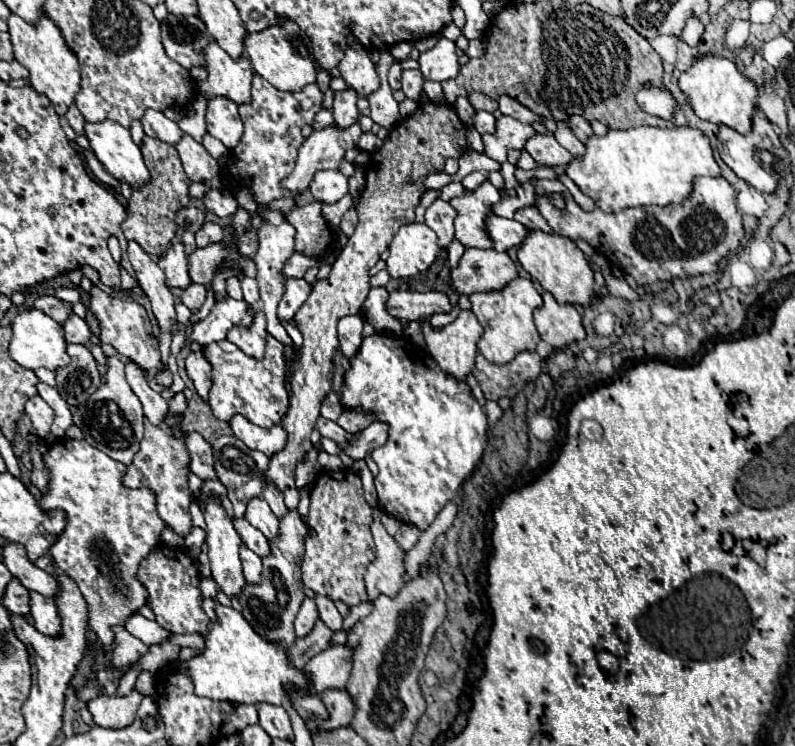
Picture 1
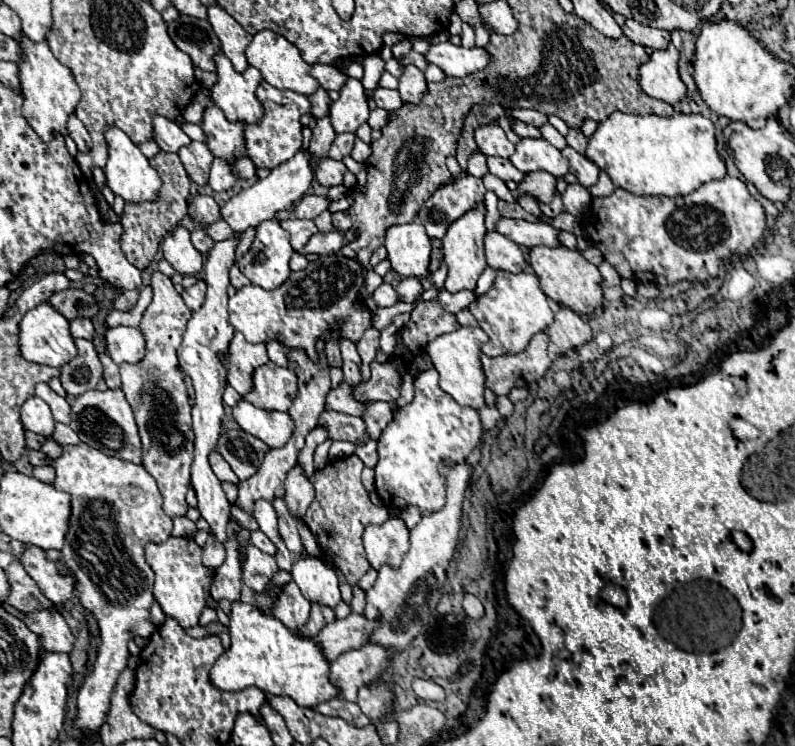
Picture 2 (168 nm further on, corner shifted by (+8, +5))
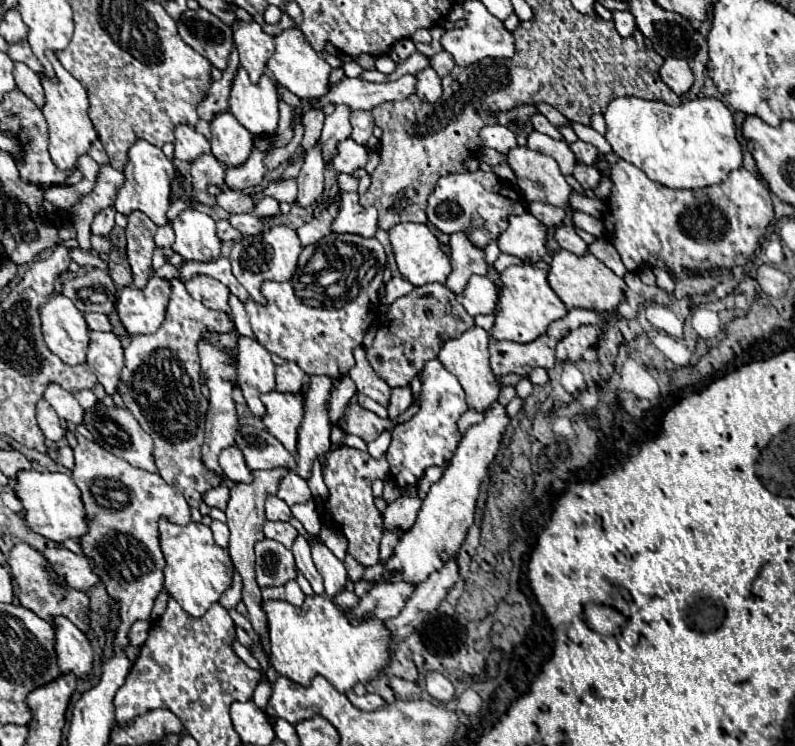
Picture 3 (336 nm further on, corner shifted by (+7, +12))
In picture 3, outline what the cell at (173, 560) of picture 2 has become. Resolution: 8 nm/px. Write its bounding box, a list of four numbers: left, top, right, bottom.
[160,519,232,617]

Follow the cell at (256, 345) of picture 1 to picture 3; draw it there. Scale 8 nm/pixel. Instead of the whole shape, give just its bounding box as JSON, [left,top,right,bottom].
[238,335,274,417]

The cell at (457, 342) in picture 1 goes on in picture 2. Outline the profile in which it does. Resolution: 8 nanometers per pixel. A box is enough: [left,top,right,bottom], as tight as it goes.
[427,326,485,410]

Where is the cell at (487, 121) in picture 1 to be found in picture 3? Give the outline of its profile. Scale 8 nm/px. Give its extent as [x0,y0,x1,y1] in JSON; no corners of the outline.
[480,125,516,153]

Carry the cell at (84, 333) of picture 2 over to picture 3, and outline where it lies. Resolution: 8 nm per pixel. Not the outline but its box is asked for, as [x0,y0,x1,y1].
[86,313,110,331]

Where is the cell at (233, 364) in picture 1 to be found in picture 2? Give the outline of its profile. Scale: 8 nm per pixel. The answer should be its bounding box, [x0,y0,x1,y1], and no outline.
[243,362,297,410]

